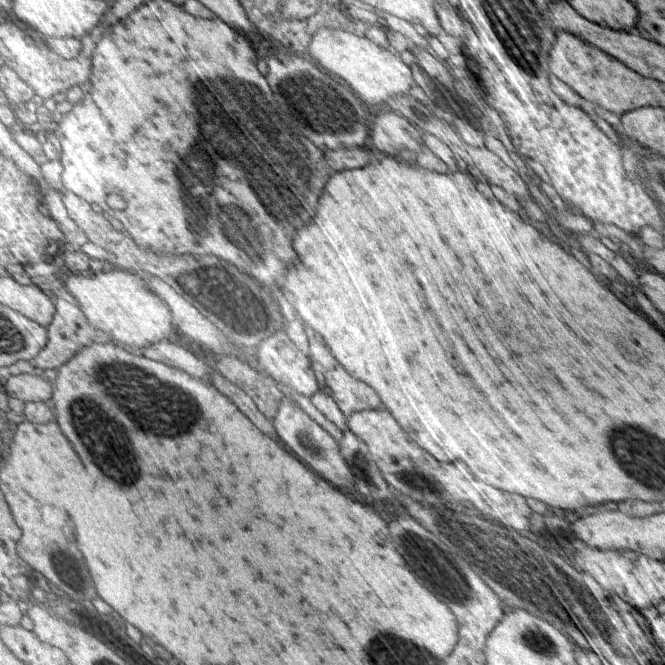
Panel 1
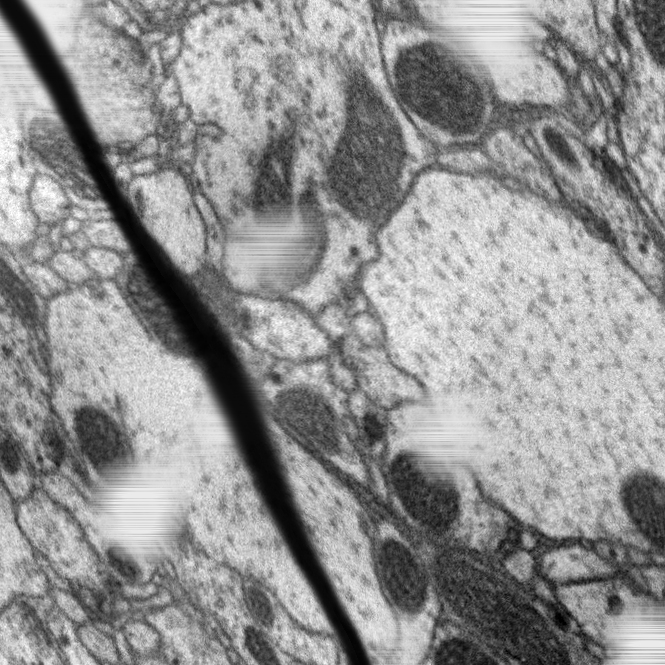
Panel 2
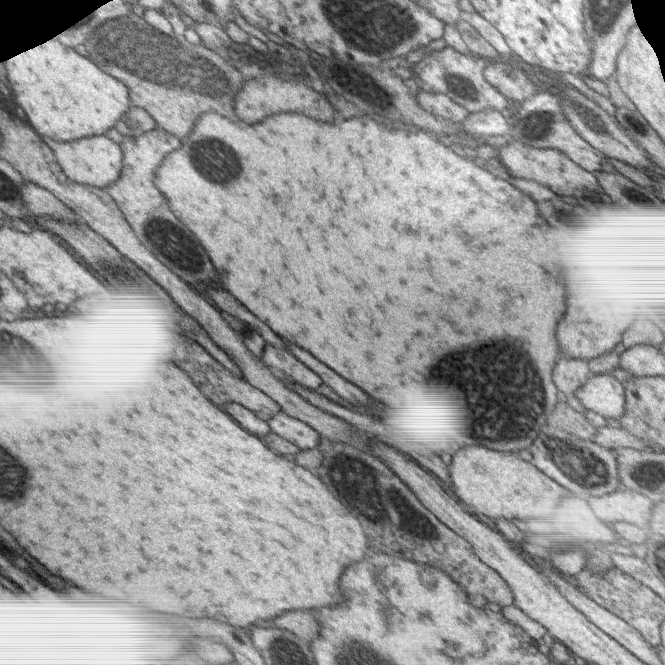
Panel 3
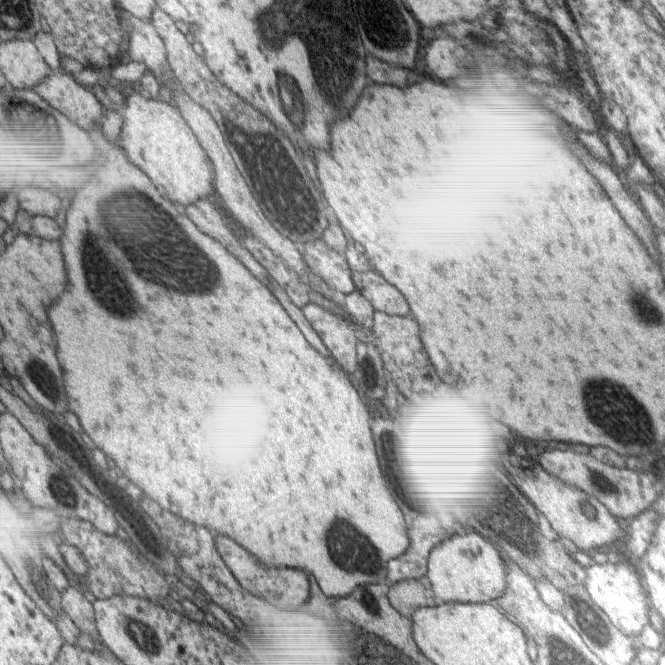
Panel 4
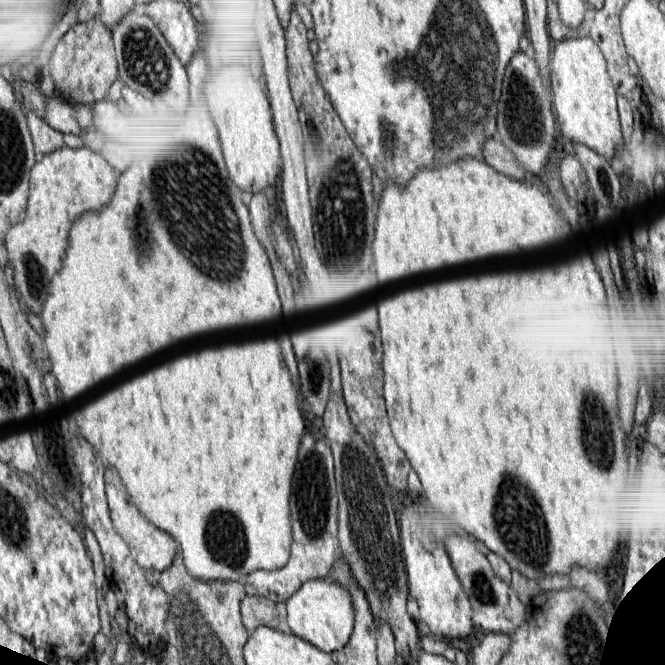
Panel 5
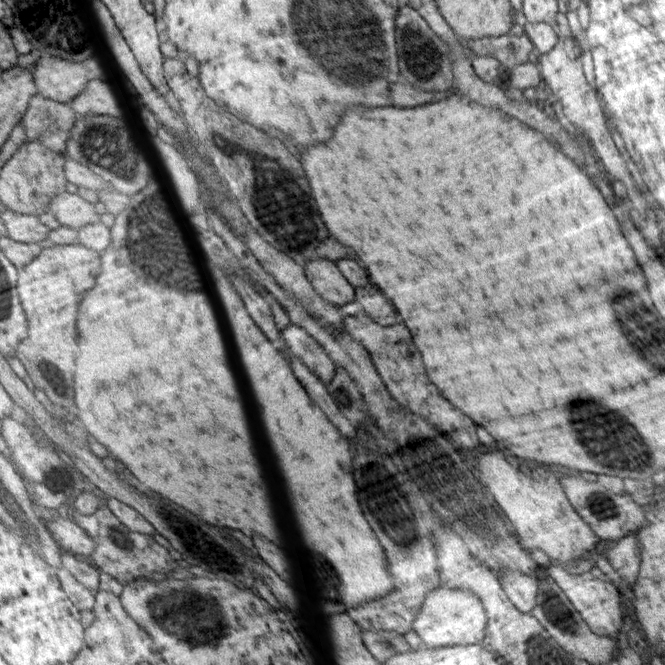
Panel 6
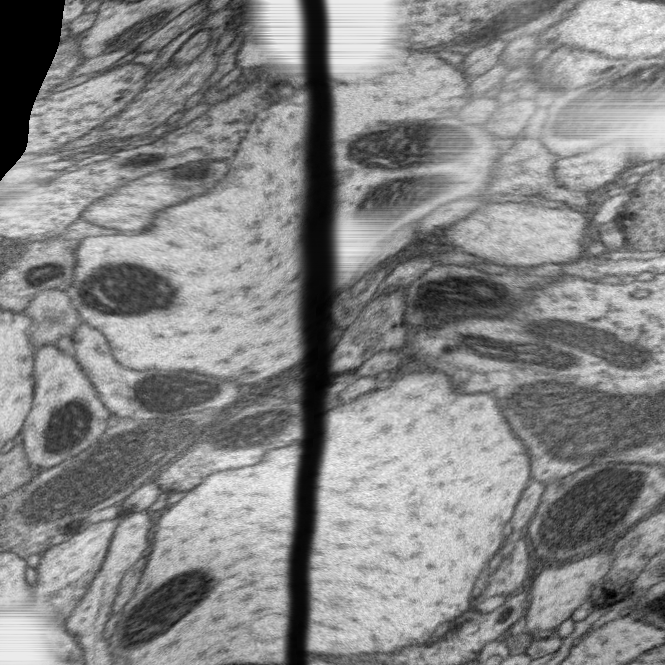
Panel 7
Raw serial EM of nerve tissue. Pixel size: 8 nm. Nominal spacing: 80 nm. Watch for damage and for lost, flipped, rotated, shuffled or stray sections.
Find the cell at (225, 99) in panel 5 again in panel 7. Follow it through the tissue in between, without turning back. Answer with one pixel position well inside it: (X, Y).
(514, 232)

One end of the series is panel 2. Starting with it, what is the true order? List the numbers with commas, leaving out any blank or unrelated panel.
2, 7, 1, 4, 5, 6, 3

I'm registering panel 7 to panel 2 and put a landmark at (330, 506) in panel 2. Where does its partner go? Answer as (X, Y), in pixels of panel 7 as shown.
(274, 352)

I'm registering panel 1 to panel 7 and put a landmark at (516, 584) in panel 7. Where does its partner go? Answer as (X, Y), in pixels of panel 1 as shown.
(405, 126)

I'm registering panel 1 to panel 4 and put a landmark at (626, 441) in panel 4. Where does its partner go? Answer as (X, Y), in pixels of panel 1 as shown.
(649, 483)

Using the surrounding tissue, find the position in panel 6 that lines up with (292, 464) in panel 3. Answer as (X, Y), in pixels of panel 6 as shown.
(346, 247)

